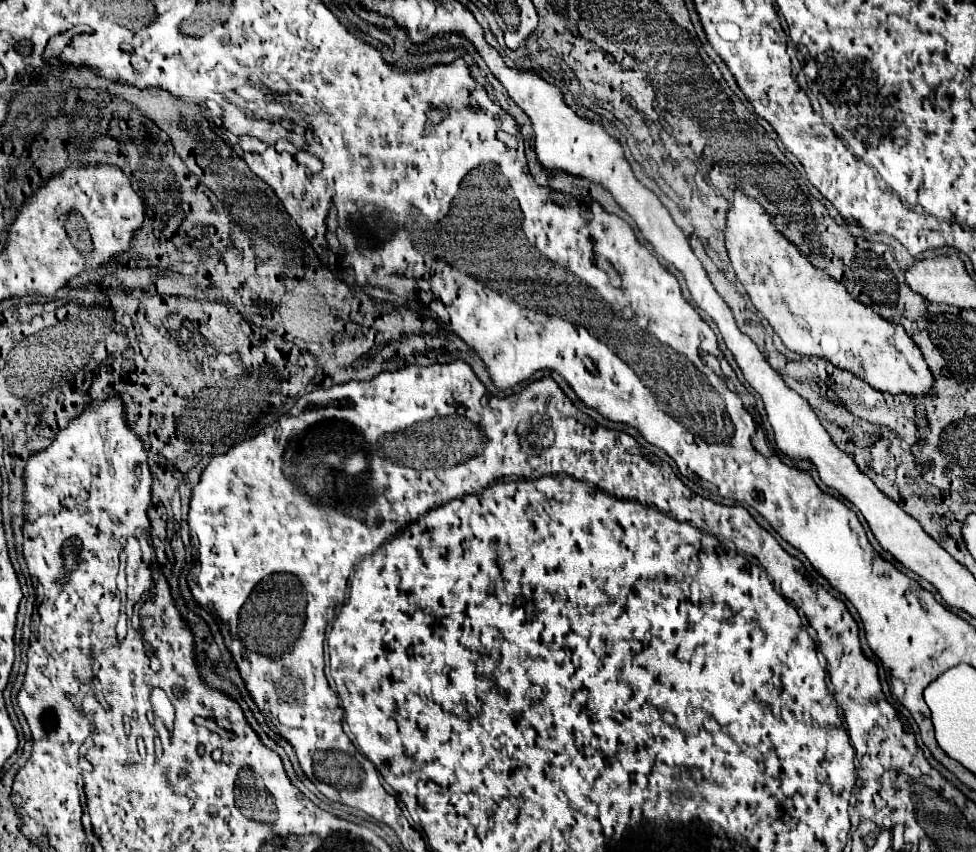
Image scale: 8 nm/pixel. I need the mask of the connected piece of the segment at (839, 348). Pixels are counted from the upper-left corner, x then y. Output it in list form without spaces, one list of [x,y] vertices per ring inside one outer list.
[[[739,189],[731,205],[725,231],[731,265],[755,309],[769,321],[787,349],[827,357],[835,367],[859,375],[879,391],[893,395],[931,391],[931,371],[901,325],[885,321],[867,305],[857,305],[843,283],[835,283],[825,271],[815,269],[795,245],[775,231],[763,207]]]

